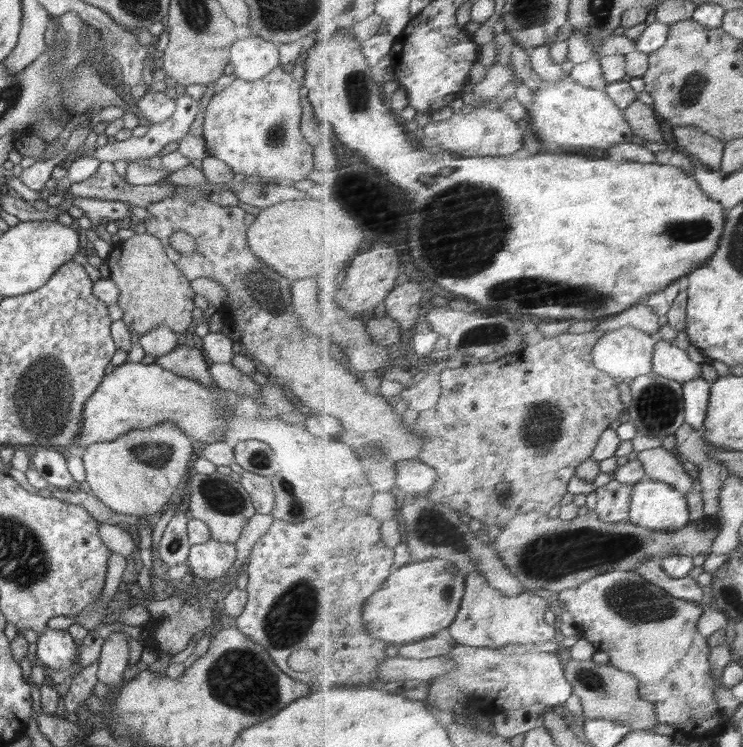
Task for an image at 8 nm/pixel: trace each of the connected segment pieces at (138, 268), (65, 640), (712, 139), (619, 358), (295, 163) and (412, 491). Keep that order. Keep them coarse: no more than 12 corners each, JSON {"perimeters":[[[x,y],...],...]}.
{"perimeters":[[[159,238],[107,256],[122,322],[144,335],[190,329],[195,292]],[[46,628],[36,654],[48,671],[72,666],[80,647],[67,630]],[[699,125],[674,128],[677,142],[721,172],[727,142]],[[608,331],[595,365],[620,382],[653,372],[657,336]],[[278,66],[204,108],[208,156],[314,186],[302,87]],[[419,457],[396,463],[408,498],[428,494],[438,471]]]}

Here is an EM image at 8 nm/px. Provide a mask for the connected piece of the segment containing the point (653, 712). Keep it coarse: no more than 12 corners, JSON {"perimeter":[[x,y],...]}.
{"perimeter":[[594,659],[565,673],[587,719],[634,731],[660,726],[634,673]]}

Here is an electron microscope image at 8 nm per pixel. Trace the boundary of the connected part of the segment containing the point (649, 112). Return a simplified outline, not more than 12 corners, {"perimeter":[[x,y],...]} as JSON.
{"perimeter":[[638,99],[624,110],[636,135],[662,141],[664,132],[652,105]]}

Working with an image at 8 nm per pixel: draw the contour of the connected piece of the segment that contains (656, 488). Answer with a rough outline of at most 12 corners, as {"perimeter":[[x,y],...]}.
{"perimeter":[[672,483],[635,484],[631,521],[685,529],[689,498]]}

